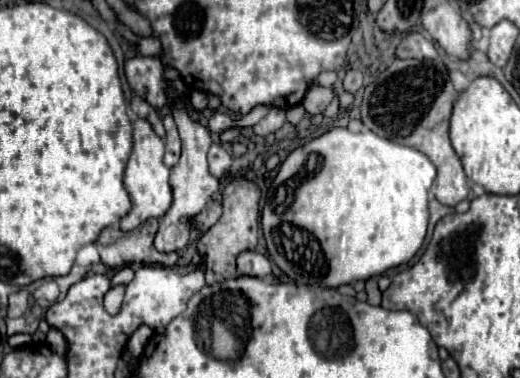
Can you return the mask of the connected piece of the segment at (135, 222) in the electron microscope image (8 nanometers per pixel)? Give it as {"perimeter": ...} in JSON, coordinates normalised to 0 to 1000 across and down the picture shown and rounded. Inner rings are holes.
{"perimeter":[[[263,312],[256,317],[256,402],[248,413],[244,444],[240,444],[240,503],[252,519],[252,556],[244,571],[233,577],[233,608],[248,614],[263,603],[283,577],[310,577],[325,545],[329,545],[329,497],[325,497],[325,444],[313,429],[313,370],[294,349],[294,333]]]}

